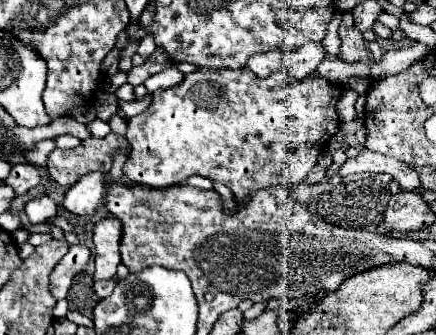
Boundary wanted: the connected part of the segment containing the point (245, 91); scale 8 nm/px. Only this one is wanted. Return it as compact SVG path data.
M199 68L197 72L187 74L179 86L157 90L151 106L129 120L125 138L131 144L131 156L123 166L125 178L149 188L167 188L183 184L189 176L199 174L231 188L239 206L245 206L249 194L257 190L303 182L307 172L317 164L317 156L323 152L327 140L339 130L335 104L341 94L341 88L331 86L317 76L291 80L285 72L275 72L261 80L247 68Z

